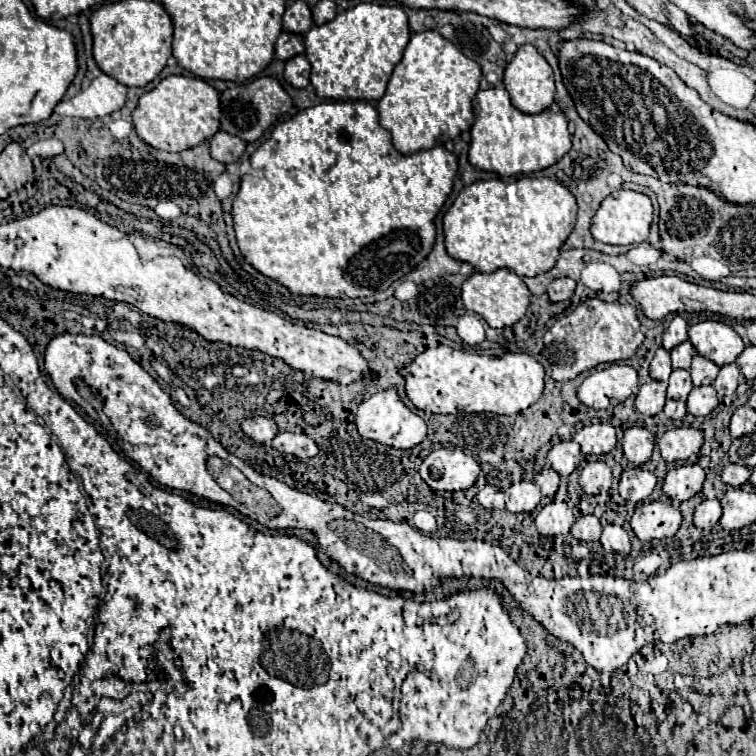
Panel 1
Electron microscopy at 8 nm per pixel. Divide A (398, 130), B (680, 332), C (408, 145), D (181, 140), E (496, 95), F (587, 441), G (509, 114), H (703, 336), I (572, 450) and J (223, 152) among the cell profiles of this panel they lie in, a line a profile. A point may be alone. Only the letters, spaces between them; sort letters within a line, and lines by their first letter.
A C
B
D
E G
F
H
I
J

